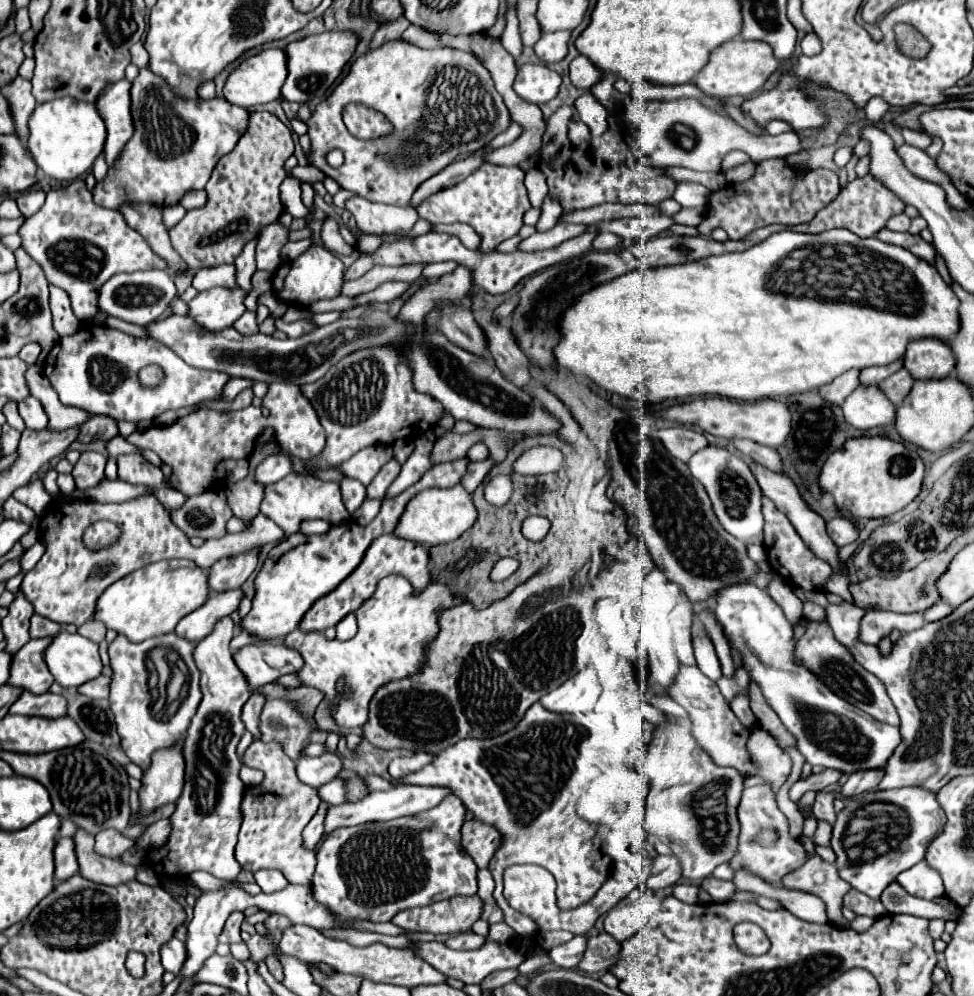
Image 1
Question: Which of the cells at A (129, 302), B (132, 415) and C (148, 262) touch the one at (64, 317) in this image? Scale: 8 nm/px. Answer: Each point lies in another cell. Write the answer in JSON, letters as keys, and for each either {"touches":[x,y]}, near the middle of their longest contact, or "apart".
{"A":"apart","B":{"touches":[71,334]},"C":{"touches":[69,300]}}

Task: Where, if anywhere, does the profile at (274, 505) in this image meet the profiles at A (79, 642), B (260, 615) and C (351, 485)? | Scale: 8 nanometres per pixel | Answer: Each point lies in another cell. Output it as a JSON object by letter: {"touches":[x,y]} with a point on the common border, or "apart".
{"A":"apart","B":{"touches":[341,523]},"C":{"touches":[343,500]}}

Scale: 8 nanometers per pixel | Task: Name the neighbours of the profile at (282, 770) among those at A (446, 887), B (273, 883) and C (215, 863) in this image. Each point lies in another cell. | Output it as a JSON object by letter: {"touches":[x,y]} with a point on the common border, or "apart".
{"A":{"touches":[314,869]},"B":{"touches":[277,870]},"C":{"touches":[239,829]}}

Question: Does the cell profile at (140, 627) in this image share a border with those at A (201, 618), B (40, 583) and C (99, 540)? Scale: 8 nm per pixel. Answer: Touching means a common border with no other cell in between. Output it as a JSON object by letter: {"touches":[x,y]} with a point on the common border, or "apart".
{"A":{"touches":[192,610]},"B":{"touches":[144,566]},"C":"apart"}

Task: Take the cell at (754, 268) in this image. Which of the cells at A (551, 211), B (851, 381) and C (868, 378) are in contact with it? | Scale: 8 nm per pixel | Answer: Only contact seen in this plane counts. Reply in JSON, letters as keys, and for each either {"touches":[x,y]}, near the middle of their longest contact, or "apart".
{"A":"apart","B":{"touches":[838,376]},"C":{"touches":[881,365]}}

